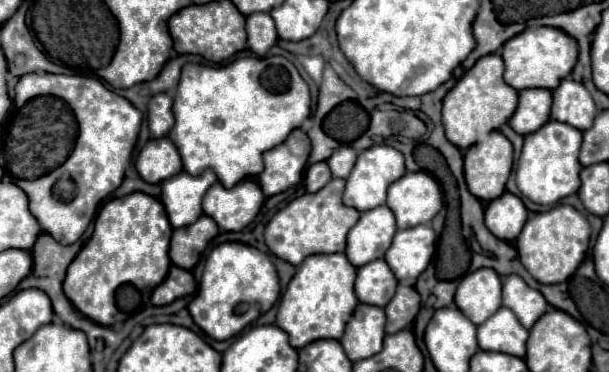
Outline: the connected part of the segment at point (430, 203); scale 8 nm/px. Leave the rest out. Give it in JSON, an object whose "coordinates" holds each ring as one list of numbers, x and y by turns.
{"coordinates":[[406,172,388,188,386,206,394,212,400,230,428,224,442,208,442,192,430,174]]}

